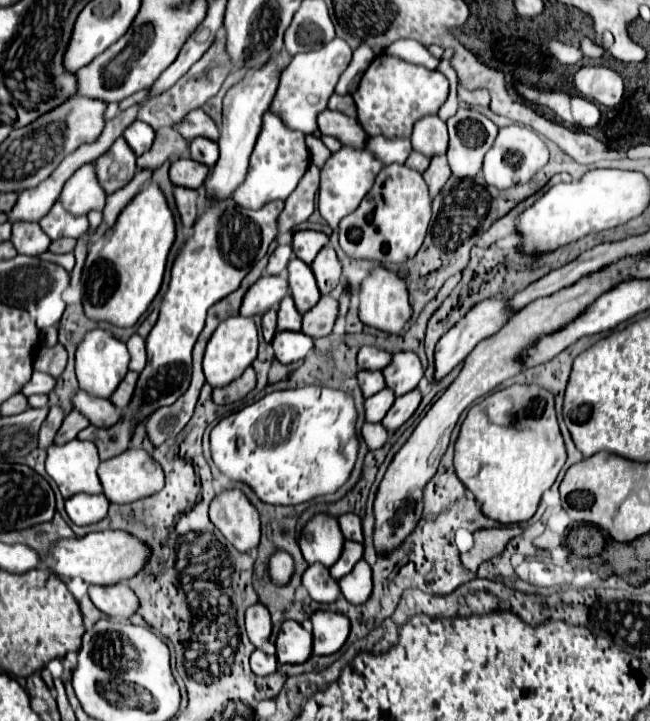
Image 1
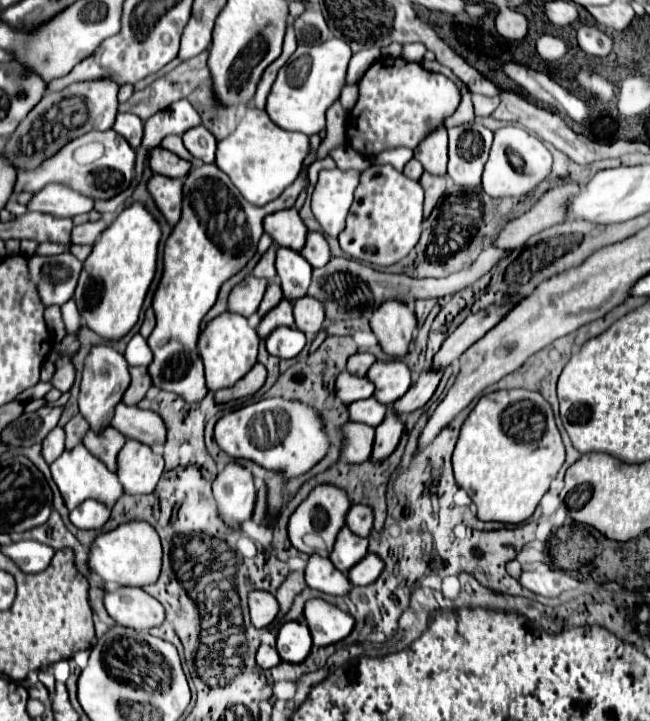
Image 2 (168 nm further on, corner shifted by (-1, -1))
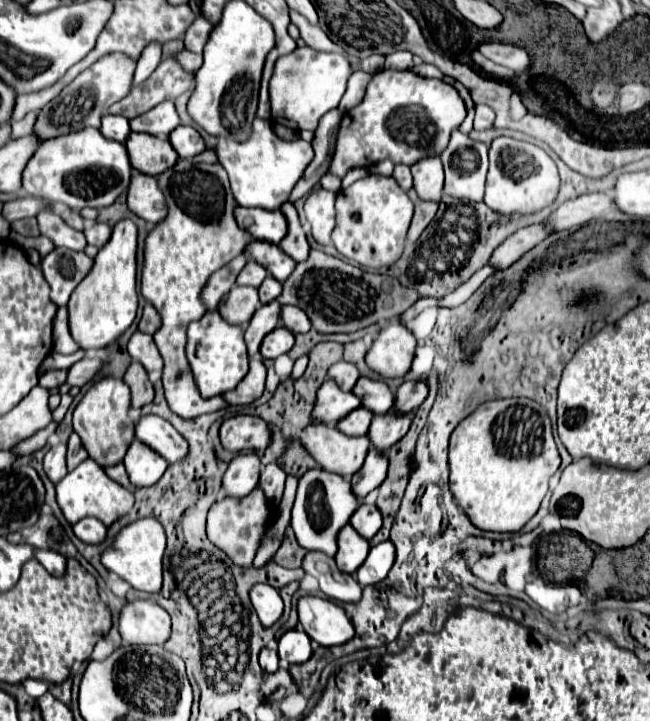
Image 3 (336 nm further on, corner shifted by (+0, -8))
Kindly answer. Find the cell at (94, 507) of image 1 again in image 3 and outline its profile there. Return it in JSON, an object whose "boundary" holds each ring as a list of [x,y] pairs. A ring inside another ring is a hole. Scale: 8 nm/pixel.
{"boundary":[[[89,516],[89,518],[83,518],[77,524],[73,524],[73,532],[75,532],[75,536],[79,540],[83,540],[87,544],[97,544],[97,542],[101,542],[105,538],[107,528],[97,518]]]}

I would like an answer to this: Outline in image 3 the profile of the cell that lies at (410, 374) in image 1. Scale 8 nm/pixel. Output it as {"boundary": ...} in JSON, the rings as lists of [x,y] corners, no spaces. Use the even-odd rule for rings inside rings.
{"boundary":[[[359,378],[353,394],[357,394],[365,408],[369,408],[373,414],[385,414],[393,408],[395,394],[389,390],[389,386],[381,380],[371,380],[371,378]]]}

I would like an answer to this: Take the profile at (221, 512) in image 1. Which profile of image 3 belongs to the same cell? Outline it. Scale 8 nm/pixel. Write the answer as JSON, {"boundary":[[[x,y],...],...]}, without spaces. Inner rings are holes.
{"boundary":[[[241,454],[229,462],[223,474],[223,490],[231,498],[245,498],[259,484],[261,464],[257,454]]]}

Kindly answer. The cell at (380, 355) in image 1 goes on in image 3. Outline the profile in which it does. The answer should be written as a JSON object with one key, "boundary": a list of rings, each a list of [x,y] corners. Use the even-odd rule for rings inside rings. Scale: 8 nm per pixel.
{"boundary":[[[341,360],[341,362],[337,362],[337,364],[333,364],[331,368],[329,368],[329,378],[333,378],[335,382],[337,382],[337,386],[341,388],[341,390],[345,390],[345,392],[349,392],[349,390],[353,390],[353,386],[355,386],[355,382],[359,380],[359,370],[355,368],[355,364],[351,364],[351,362],[345,362],[345,360]]]}

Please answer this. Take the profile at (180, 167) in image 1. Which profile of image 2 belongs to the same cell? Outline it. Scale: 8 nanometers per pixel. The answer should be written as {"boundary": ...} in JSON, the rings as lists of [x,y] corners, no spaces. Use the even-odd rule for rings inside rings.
{"boundary":[[[154,147],[148,153],[148,167],[152,173],[166,175],[166,177],[182,177],[186,171],[190,171],[190,163],[180,159],[176,153],[170,153],[164,147]]]}

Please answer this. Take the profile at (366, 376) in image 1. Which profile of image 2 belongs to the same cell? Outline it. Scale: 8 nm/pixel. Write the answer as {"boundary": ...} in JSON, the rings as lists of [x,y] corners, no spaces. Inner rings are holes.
{"boundary":[[[342,371],[342,373],[336,377],[336,395],[338,395],[338,399],[340,399],[344,405],[350,405],[350,403],[354,403],[354,401],[372,397],[372,393],[374,393],[372,389],[374,389],[374,385],[372,385],[366,377],[358,379],[358,377],[350,375],[348,371]]]}

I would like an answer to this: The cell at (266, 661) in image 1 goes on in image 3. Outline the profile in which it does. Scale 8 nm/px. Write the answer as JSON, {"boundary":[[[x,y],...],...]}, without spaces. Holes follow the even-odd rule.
{"boundary":[[[263,648],[261,654],[259,654],[259,664],[265,672],[275,672],[277,670],[277,652],[275,650],[269,650],[269,648]]]}

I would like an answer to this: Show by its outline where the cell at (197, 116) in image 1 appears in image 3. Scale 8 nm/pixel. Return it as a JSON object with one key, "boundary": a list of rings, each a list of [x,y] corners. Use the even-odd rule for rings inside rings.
{"boundary":[[[161,102],[153,110],[141,114],[141,118],[131,120],[133,132],[147,132],[157,138],[169,138],[169,134],[181,124],[181,118],[173,102]]]}

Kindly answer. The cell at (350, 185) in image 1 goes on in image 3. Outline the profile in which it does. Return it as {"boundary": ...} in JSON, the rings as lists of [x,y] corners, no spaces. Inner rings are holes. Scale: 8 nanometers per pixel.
{"boundary":[[[313,190],[305,200],[305,216],[311,224],[313,238],[327,246],[331,242],[331,230],[335,226],[335,192],[329,190]]]}

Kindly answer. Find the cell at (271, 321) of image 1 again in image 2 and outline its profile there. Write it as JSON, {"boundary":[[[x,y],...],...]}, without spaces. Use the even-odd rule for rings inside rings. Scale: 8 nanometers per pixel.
{"boundary":[[[270,281],[268,287],[266,287],[266,293],[264,293],[264,299],[258,307],[258,315],[266,315],[266,311],[270,311],[270,307],[276,307],[278,301],[282,299],[282,289],[280,289],[280,283],[278,281]]]}

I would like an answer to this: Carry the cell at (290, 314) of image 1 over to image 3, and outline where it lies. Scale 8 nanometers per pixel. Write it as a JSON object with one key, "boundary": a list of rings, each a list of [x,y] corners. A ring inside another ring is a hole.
{"boundary":[[[273,300],[271,304],[261,306],[253,314],[253,320],[249,322],[247,336],[245,336],[247,338],[245,342],[247,342],[247,348],[249,348],[249,356],[259,352],[259,346],[261,346],[263,338],[279,326],[279,320],[281,320],[281,304],[277,300]]]}

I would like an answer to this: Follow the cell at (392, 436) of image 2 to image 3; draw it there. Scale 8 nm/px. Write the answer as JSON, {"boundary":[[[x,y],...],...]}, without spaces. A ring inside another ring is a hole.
{"boundary":[[[371,448],[361,470],[353,474],[353,480],[351,480],[353,494],[357,494],[357,498],[363,500],[371,490],[375,490],[385,480],[387,466],[389,466],[389,458],[379,450]]]}

